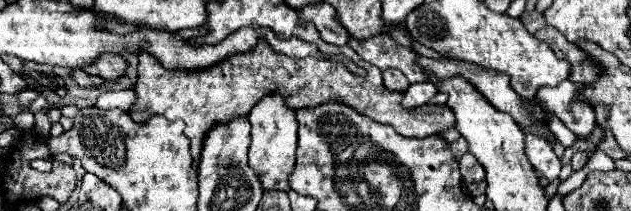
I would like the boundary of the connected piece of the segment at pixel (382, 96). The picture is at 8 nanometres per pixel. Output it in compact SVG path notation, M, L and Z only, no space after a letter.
M257 46L253 54L239 54L237 58L229 58L229 62L221 62L221 66L205 70L205 74L169 74L167 70L161 70L161 66L153 62L153 58L141 54L139 80L135 84L137 102L131 106L129 116L133 118L133 122L139 124L147 122L155 114L165 116L167 120L183 120L187 124L187 138L191 140L193 168L197 168L199 164L207 132L213 126L227 124L237 116L249 116L251 108L267 94L283 96L285 104L291 110L315 108L327 102L341 102L379 124L393 126L399 134L409 138L439 136L447 128L455 126L455 114L449 106L429 104L417 110L405 110L405 106L401 104L403 94L393 94L391 90L385 90L381 70L365 60L361 60L361 66L365 66L369 74L365 78L353 78L353 74L349 74L343 66L329 60L293 60L269 50L269 46Z

